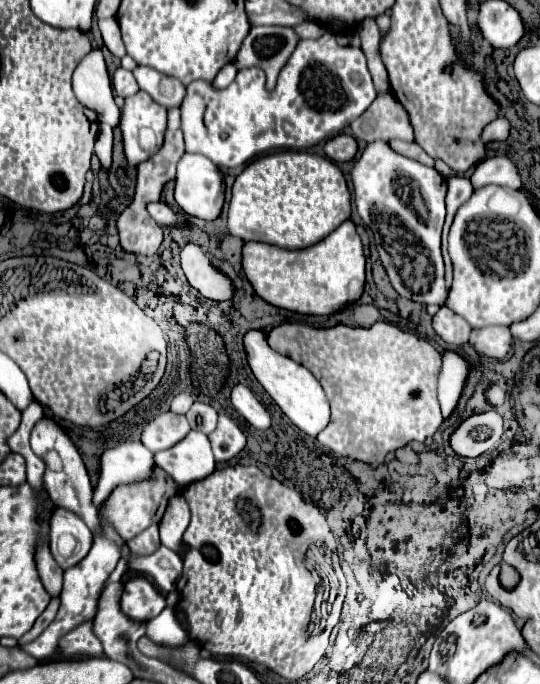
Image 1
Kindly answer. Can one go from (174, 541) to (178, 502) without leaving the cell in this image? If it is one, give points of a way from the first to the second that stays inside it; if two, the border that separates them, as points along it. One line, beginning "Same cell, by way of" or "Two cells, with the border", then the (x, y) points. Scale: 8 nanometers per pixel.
Same cell, by way of (174, 535)

